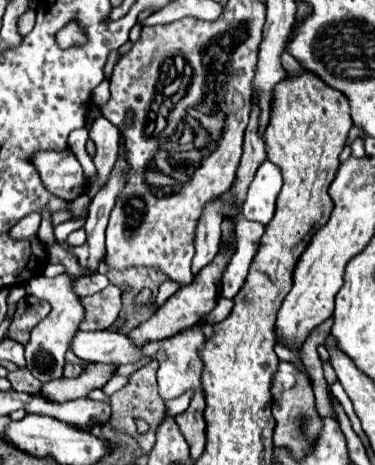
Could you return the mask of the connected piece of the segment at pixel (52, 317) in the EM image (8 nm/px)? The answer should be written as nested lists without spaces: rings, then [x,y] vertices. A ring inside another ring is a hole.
[[[39,275],[39,277],[33,277],[31,281],[27,281],[27,285],[23,285],[29,295],[45,299],[51,305],[51,313],[31,331],[31,339],[25,345],[27,367],[33,373],[33,377],[37,377],[39,381],[51,381],[51,379],[59,379],[63,375],[65,351],[69,349],[73,333],[79,331],[81,321],[85,319],[85,307],[81,305],[81,297],[75,295],[73,283],[75,283],[75,279],[69,275],[59,275],[59,277],[53,278]]]

